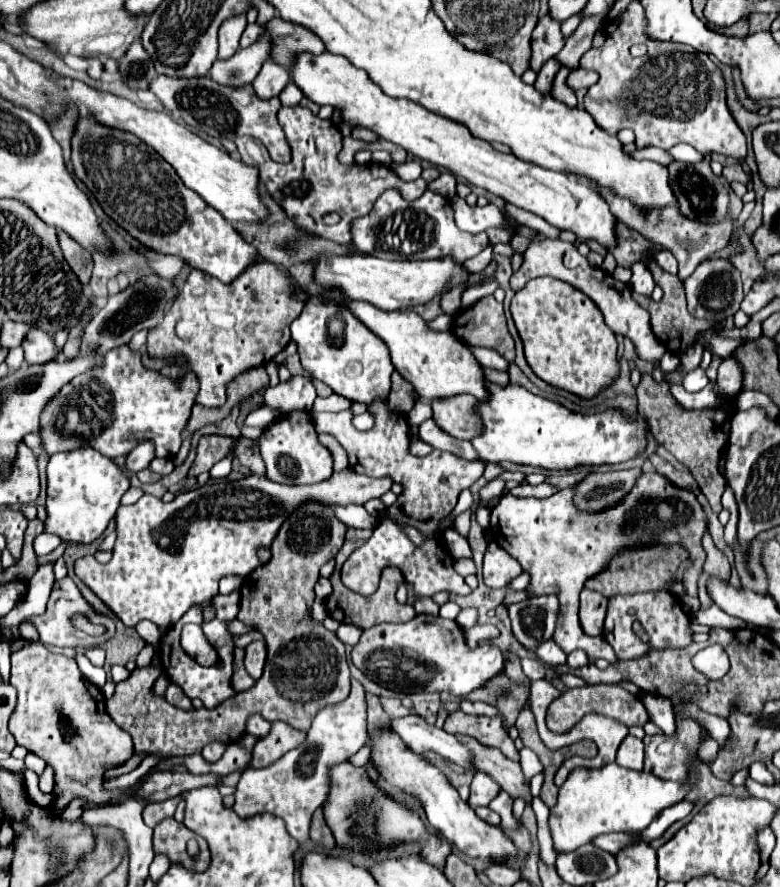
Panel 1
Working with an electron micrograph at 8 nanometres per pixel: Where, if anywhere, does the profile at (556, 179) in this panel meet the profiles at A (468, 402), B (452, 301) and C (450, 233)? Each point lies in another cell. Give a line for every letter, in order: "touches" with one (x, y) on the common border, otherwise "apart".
A: apart
B: apart
C: apart

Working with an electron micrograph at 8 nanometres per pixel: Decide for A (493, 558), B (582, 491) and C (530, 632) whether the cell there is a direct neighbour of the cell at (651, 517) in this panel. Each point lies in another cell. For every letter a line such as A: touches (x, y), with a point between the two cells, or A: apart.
A: touches (507, 552)
B: touches (601, 510)
C: touches (559, 603)

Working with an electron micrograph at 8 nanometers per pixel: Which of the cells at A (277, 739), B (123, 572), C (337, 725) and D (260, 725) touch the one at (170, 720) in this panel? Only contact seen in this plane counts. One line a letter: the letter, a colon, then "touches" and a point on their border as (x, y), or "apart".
A: touches (289, 724)
B: touches (294, 510)
C: touches (331, 704)
D: touches (256, 713)

